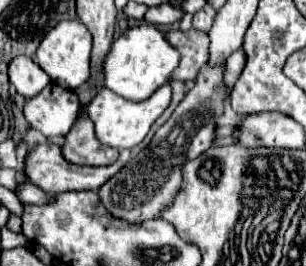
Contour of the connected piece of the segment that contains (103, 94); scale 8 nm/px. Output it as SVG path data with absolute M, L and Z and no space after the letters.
M88 84L80 86L80 88L76 90L76 94L78 94L82 106L86 106L86 104L96 96L96 98L88 104L88 108L86 108L90 120L92 120L94 126L96 126L96 136L98 136L98 140L104 142L106 146L112 146L112 148L118 148L118 150L120 150L120 148L132 148L132 146L140 144L140 142L146 138L150 126L152 126L152 124L162 116L162 112L168 108L170 98L172 98L172 88L170 88L170 84L164 84L164 86L160 86L148 100L142 100L142 102L126 100L126 98L118 96L116 92L112 92L112 90L108 90L108 88L102 88L100 94L96 94L96 88L90 88Z

